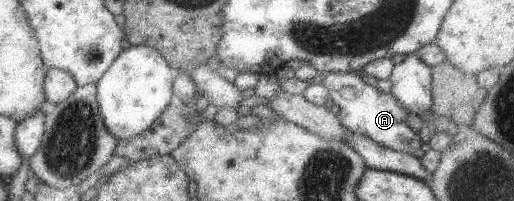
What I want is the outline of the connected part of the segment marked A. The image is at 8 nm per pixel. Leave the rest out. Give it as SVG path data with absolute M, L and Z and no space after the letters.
M325 72L321 73L320 83L327 89L329 102L339 103L337 115L341 126L352 133L370 138L373 142L388 149L413 154L417 148L425 147L417 134L405 123L407 111L391 96L391 93L379 92L375 87L367 85L357 73Z

